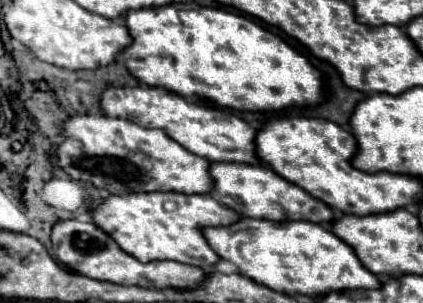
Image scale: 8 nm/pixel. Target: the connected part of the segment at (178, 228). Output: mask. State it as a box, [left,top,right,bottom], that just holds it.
[91,193,239,271]

